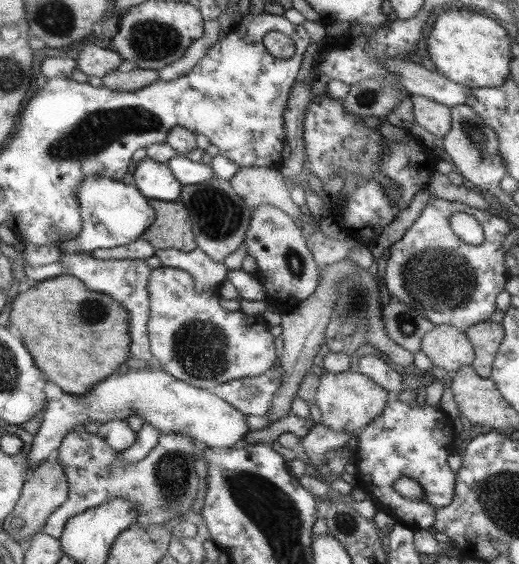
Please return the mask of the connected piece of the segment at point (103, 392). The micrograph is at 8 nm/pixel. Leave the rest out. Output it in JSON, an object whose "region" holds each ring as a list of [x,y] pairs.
{"region":[[[162,368],[129,369],[125,375],[112,376],[102,384],[97,384],[86,397],[86,403],[77,403],[73,401],[73,395],[63,393],[58,396],[56,392],[45,402],[44,421],[33,436],[30,452],[26,455],[28,474],[32,473],[38,464],[56,455],[62,439],[72,428],[92,422],[100,422],[103,425],[112,420],[126,420],[132,414],[138,416],[143,424],[152,424],[161,432],[191,436],[212,449],[238,448],[249,434],[247,417],[242,412],[238,412],[211,390],[206,391],[176,380]]]}

